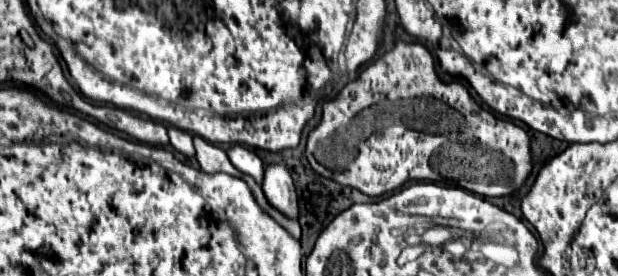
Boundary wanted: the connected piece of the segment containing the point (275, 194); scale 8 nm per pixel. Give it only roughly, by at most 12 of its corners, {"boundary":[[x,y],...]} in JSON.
{"boundary":[[266,165],[262,189],[284,215],[298,217],[286,165]]}

